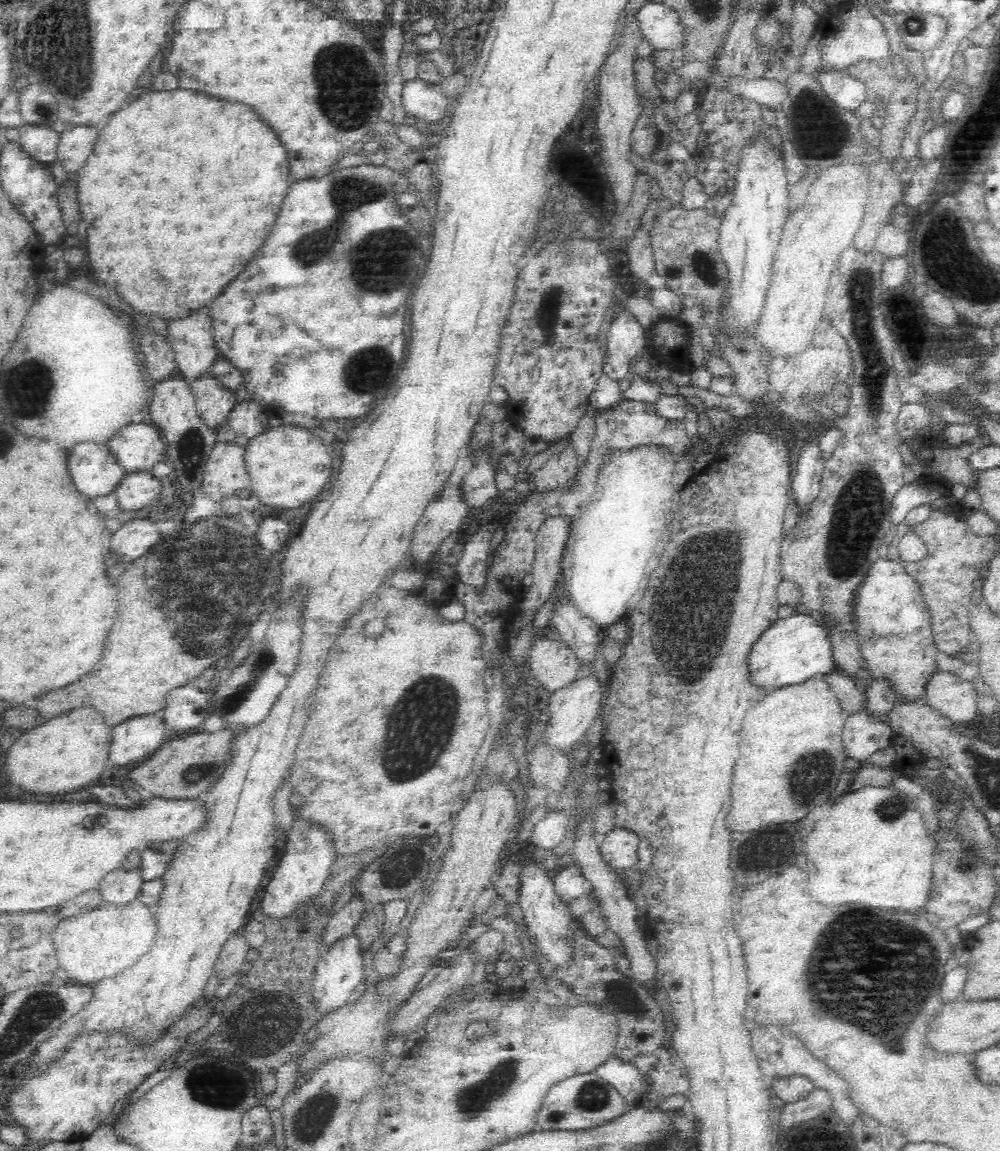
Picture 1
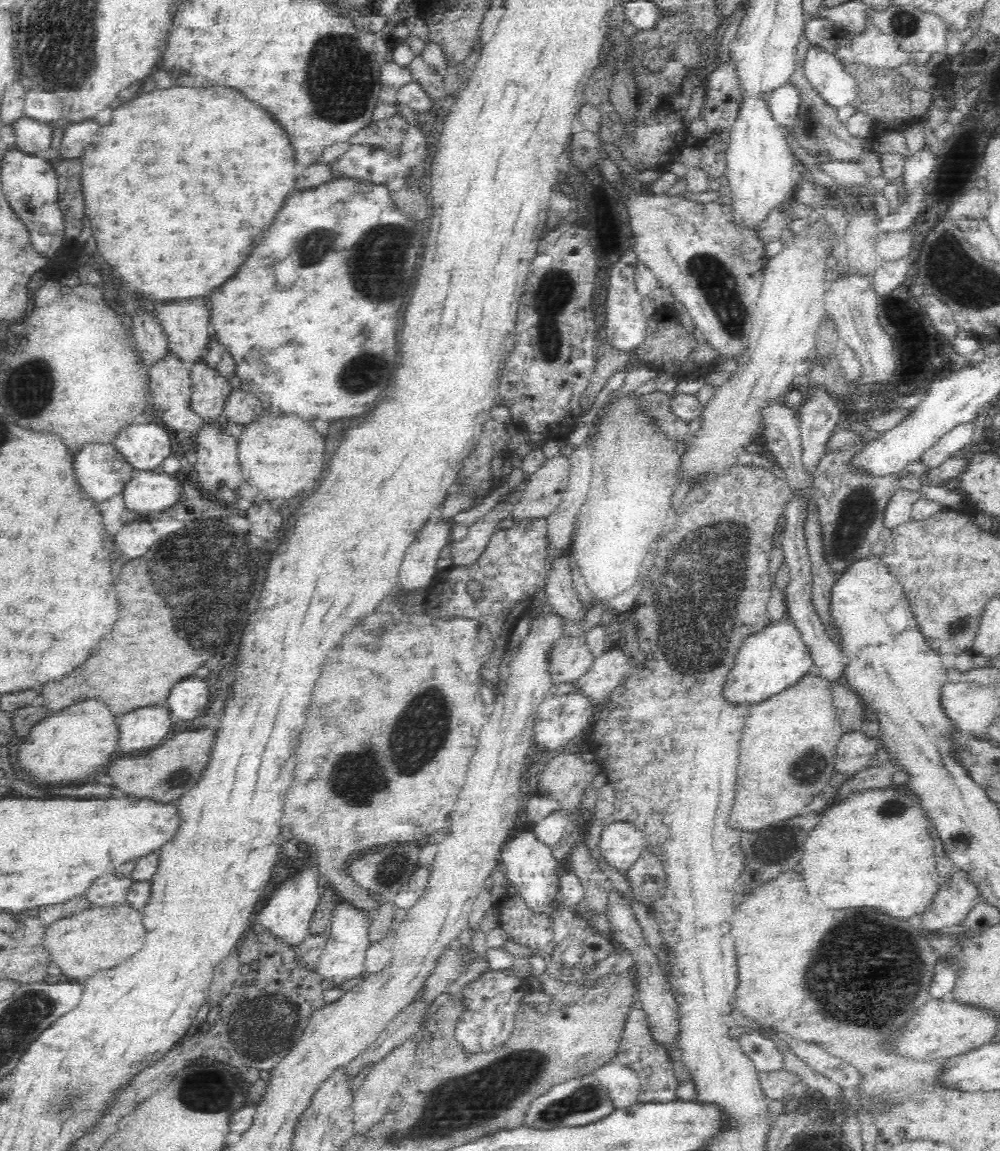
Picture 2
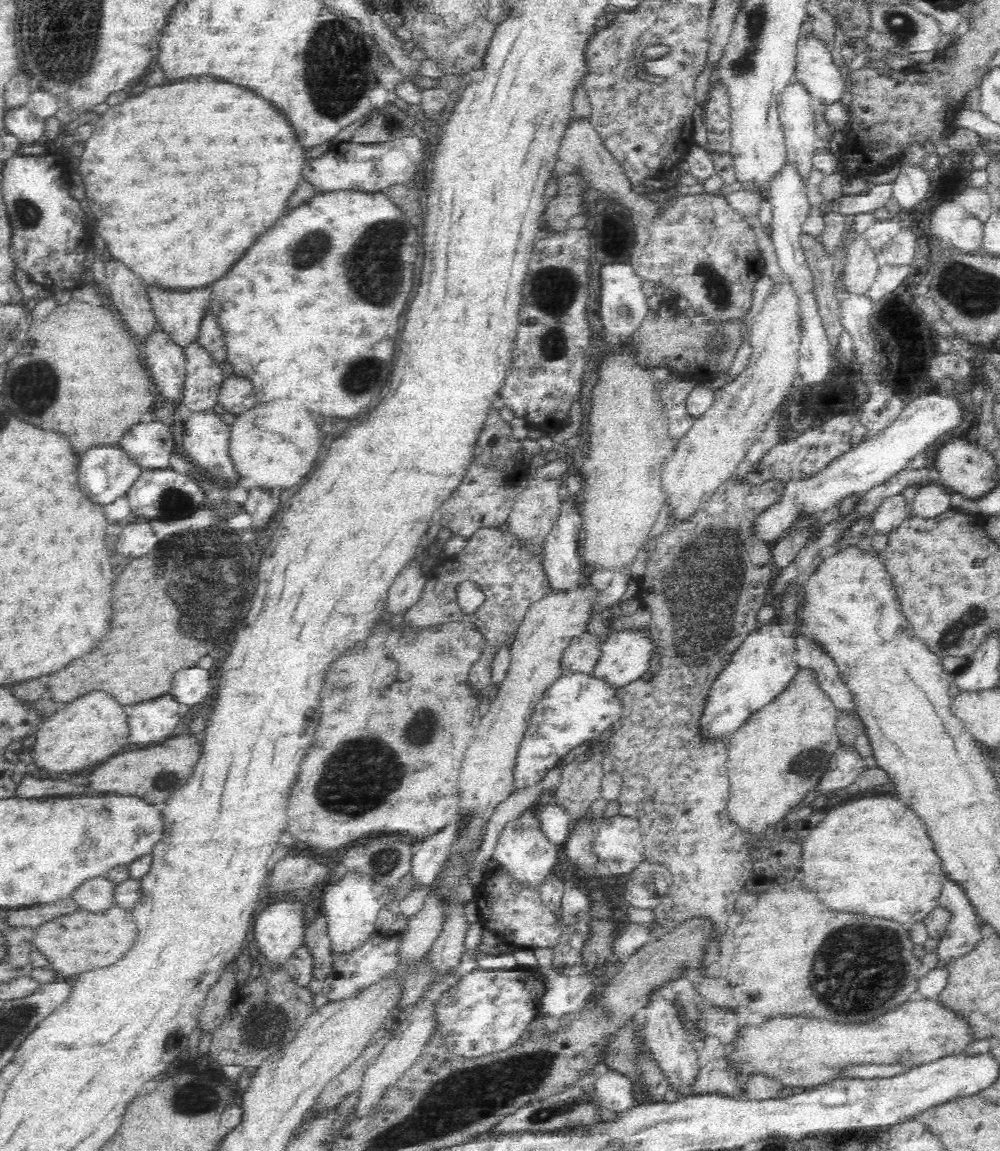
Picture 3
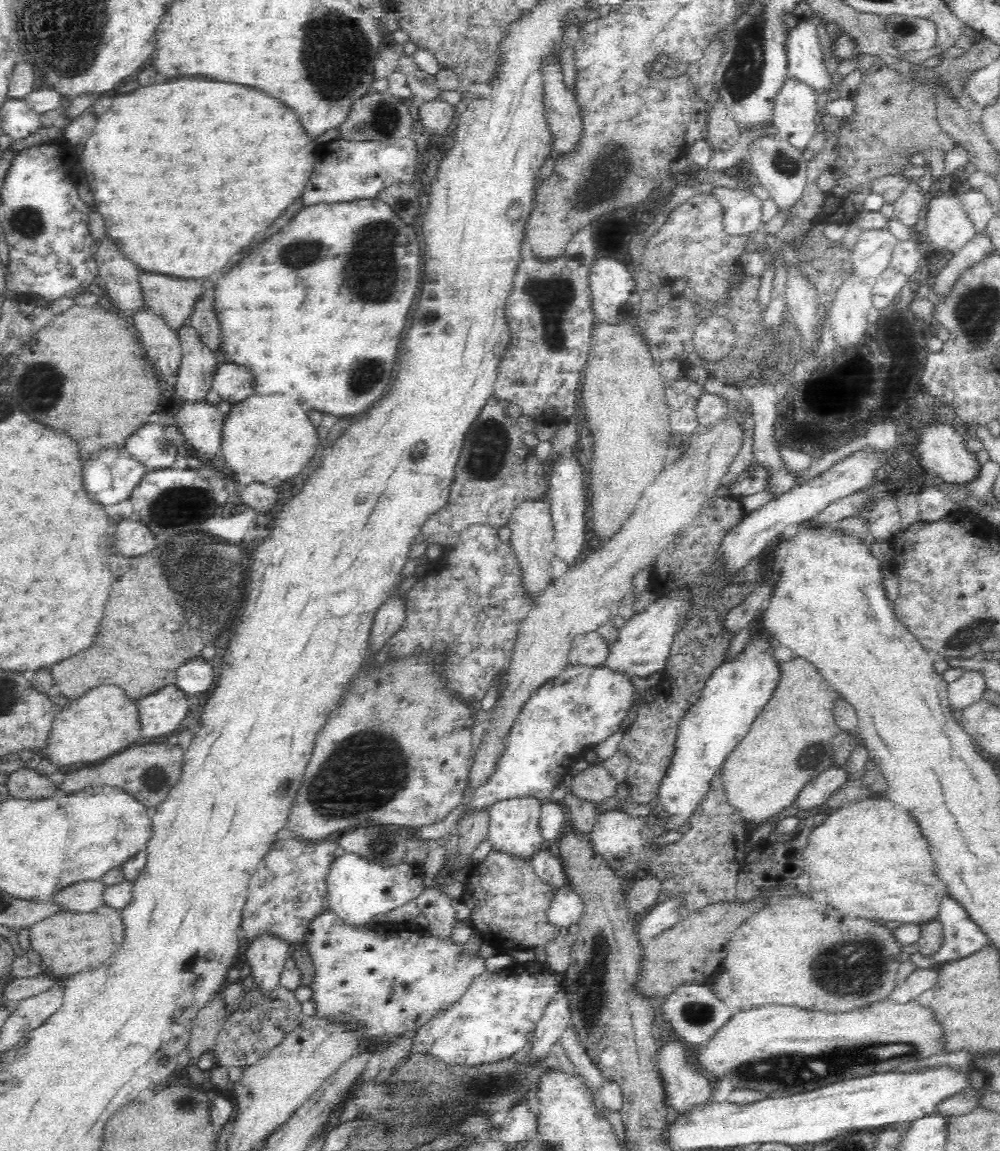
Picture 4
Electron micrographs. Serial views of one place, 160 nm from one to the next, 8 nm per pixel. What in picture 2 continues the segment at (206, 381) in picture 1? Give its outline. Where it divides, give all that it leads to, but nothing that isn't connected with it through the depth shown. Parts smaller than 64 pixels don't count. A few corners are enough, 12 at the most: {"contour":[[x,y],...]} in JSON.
{"contour":[[204,361],[188,366],[190,406],[216,421],[234,391]]}

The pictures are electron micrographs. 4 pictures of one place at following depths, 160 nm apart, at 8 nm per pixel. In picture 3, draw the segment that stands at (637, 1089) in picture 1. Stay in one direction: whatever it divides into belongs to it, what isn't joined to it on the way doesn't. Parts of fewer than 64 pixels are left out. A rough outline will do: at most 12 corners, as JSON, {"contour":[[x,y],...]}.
{"contour":[[601,1069],[595,1090],[612,1114],[640,1104],[632,1079]]}

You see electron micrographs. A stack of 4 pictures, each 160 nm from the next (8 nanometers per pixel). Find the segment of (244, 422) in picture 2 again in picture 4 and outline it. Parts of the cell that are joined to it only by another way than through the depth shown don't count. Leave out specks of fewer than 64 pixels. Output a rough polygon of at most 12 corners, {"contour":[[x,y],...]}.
{"contour":[[225,362],[212,390],[231,406],[254,394],[246,368]]}

